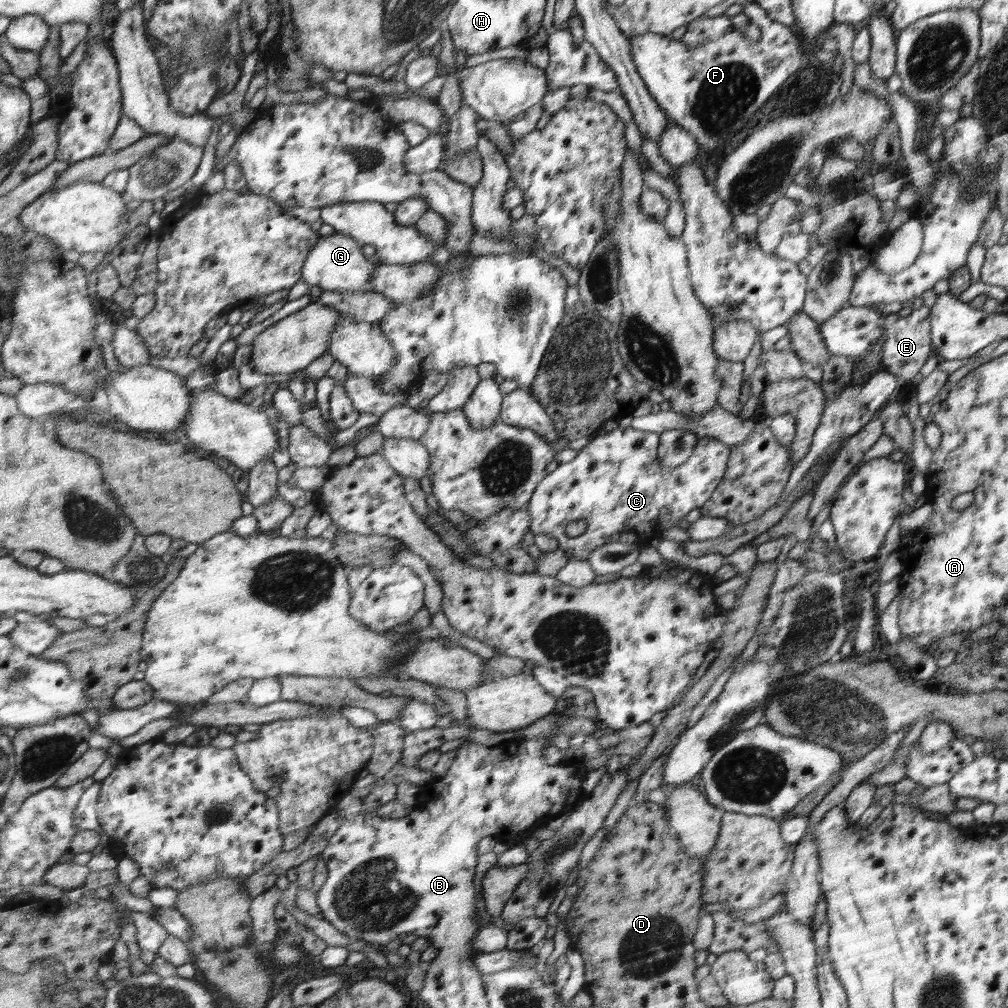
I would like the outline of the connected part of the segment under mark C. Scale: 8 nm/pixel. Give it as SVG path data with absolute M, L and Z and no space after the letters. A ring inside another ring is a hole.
M616 427L605 436L594 436L578 451L578 455L568 463L560 463L556 470L547 474L533 492L529 500L530 534L544 534L558 541L558 547L568 553L568 559L587 560L592 552L602 544L620 542L645 545L652 539L662 537L666 531L678 526L684 516L702 507L721 484L728 469L732 448L718 439L699 437L695 444L696 466L680 465L665 469L658 462L660 447L659 432L644 432L632 427ZM584 520L588 527L584 534L570 538L565 529L570 522Z

